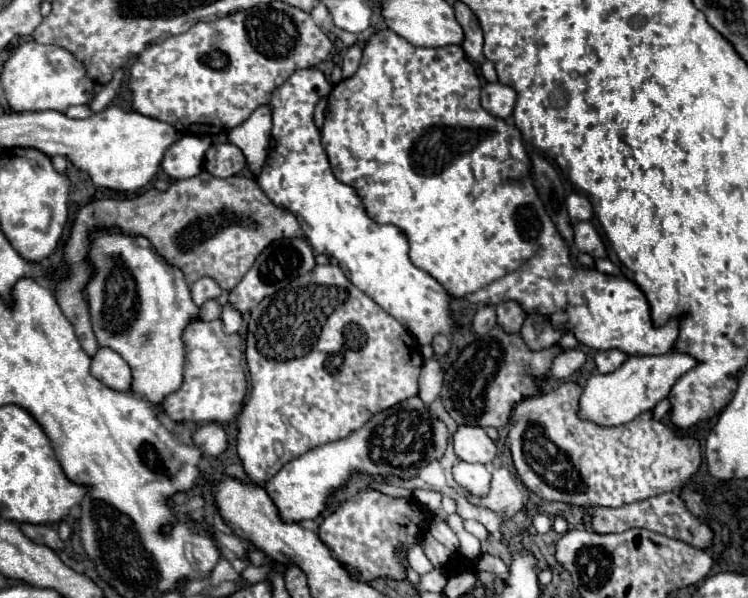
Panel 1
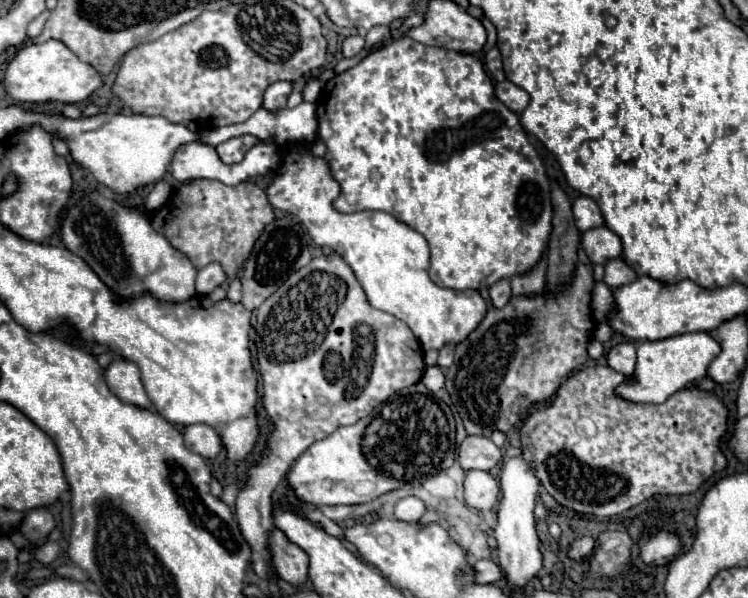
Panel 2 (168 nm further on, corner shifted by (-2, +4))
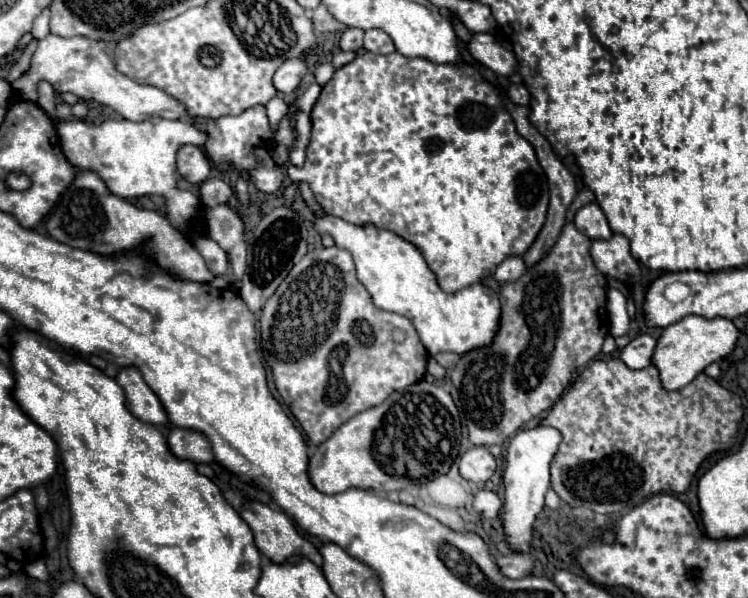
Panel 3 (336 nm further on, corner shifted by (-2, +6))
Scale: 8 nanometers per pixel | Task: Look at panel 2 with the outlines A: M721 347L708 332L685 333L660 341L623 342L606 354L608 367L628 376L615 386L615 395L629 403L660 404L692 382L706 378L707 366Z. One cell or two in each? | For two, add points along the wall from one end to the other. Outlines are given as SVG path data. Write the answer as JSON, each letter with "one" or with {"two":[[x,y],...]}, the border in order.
{"A":{"two":[[636,342],[634,369],[628,376]]}}

